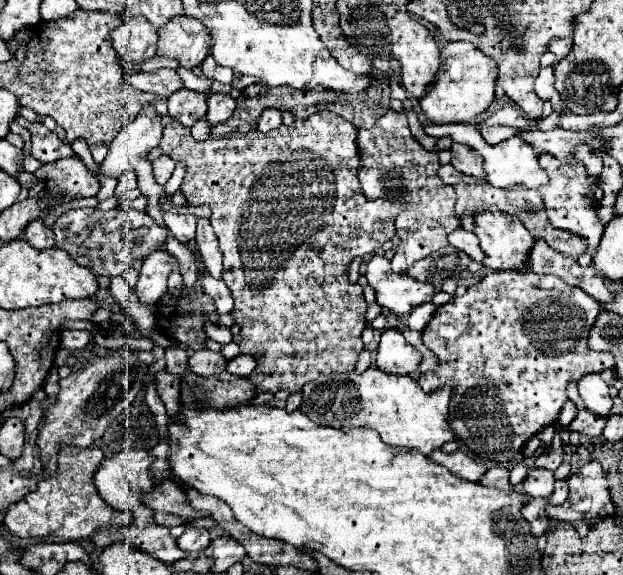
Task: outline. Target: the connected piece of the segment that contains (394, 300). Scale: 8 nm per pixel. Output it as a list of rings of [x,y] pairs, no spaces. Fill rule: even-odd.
[[[375,255],[367,263],[365,277],[367,277],[367,283],[375,289],[377,303],[381,307],[385,307],[397,315],[407,315],[417,305],[431,301],[431,297],[435,293],[433,285],[415,281],[407,275],[397,275],[397,273],[387,275],[387,269],[391,269],[391,267],[383,255]]]

